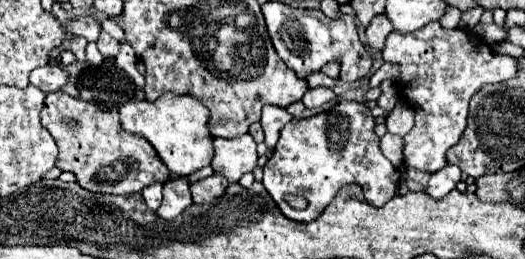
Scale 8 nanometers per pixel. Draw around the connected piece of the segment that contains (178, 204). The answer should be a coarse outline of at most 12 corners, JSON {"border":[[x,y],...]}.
{"border":[[187,177],[163,185],[163,203],[155,213],[171,221],[191,201]]}

